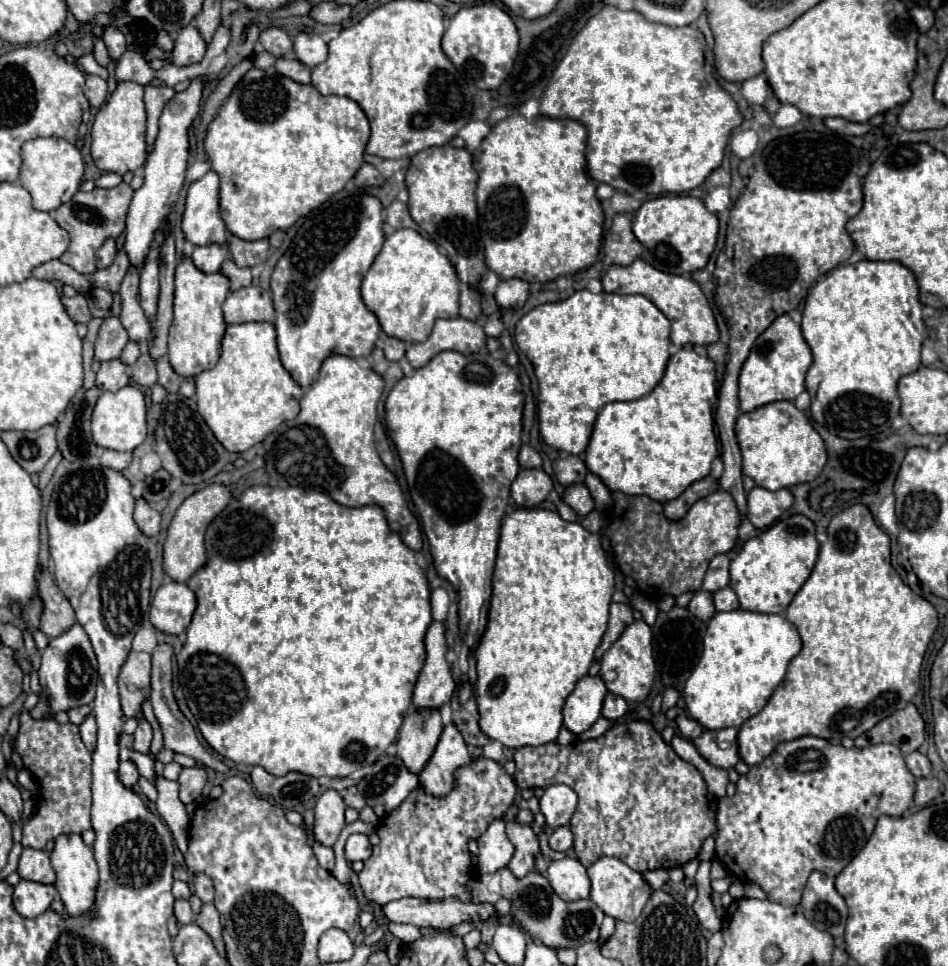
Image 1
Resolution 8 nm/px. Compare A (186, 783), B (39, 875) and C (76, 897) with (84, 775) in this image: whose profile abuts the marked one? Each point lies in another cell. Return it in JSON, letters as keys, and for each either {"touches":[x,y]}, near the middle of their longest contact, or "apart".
{"A":"apart","B":{"touches":[34,848]},"C":{"touches":[67,833]}}

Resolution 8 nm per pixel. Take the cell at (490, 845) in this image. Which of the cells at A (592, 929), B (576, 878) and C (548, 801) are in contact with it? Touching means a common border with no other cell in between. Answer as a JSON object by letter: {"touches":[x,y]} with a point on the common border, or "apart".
{"A":{"touches":[493,871]},"B":"apart","C":"apart"}

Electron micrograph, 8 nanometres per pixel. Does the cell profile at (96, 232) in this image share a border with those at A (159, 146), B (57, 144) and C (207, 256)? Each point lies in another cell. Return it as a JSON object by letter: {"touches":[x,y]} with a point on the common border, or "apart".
{"A":{"touches":[127,210]},"B":{"touches":[66,202]},"C":"apart"}

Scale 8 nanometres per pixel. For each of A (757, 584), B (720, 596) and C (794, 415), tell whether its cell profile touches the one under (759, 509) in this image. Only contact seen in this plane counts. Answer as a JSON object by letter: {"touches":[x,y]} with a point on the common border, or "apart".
{"A":{"touches":[773,523]},"B":"apart","C":{"touches":[771,489]}}

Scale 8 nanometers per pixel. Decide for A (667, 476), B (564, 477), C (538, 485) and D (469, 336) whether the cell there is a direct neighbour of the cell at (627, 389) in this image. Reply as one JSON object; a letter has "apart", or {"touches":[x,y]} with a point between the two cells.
{"A":{"touches":[626,400]},"B":{"touches":[572,454]},"C":"apart","D":"apart"}

